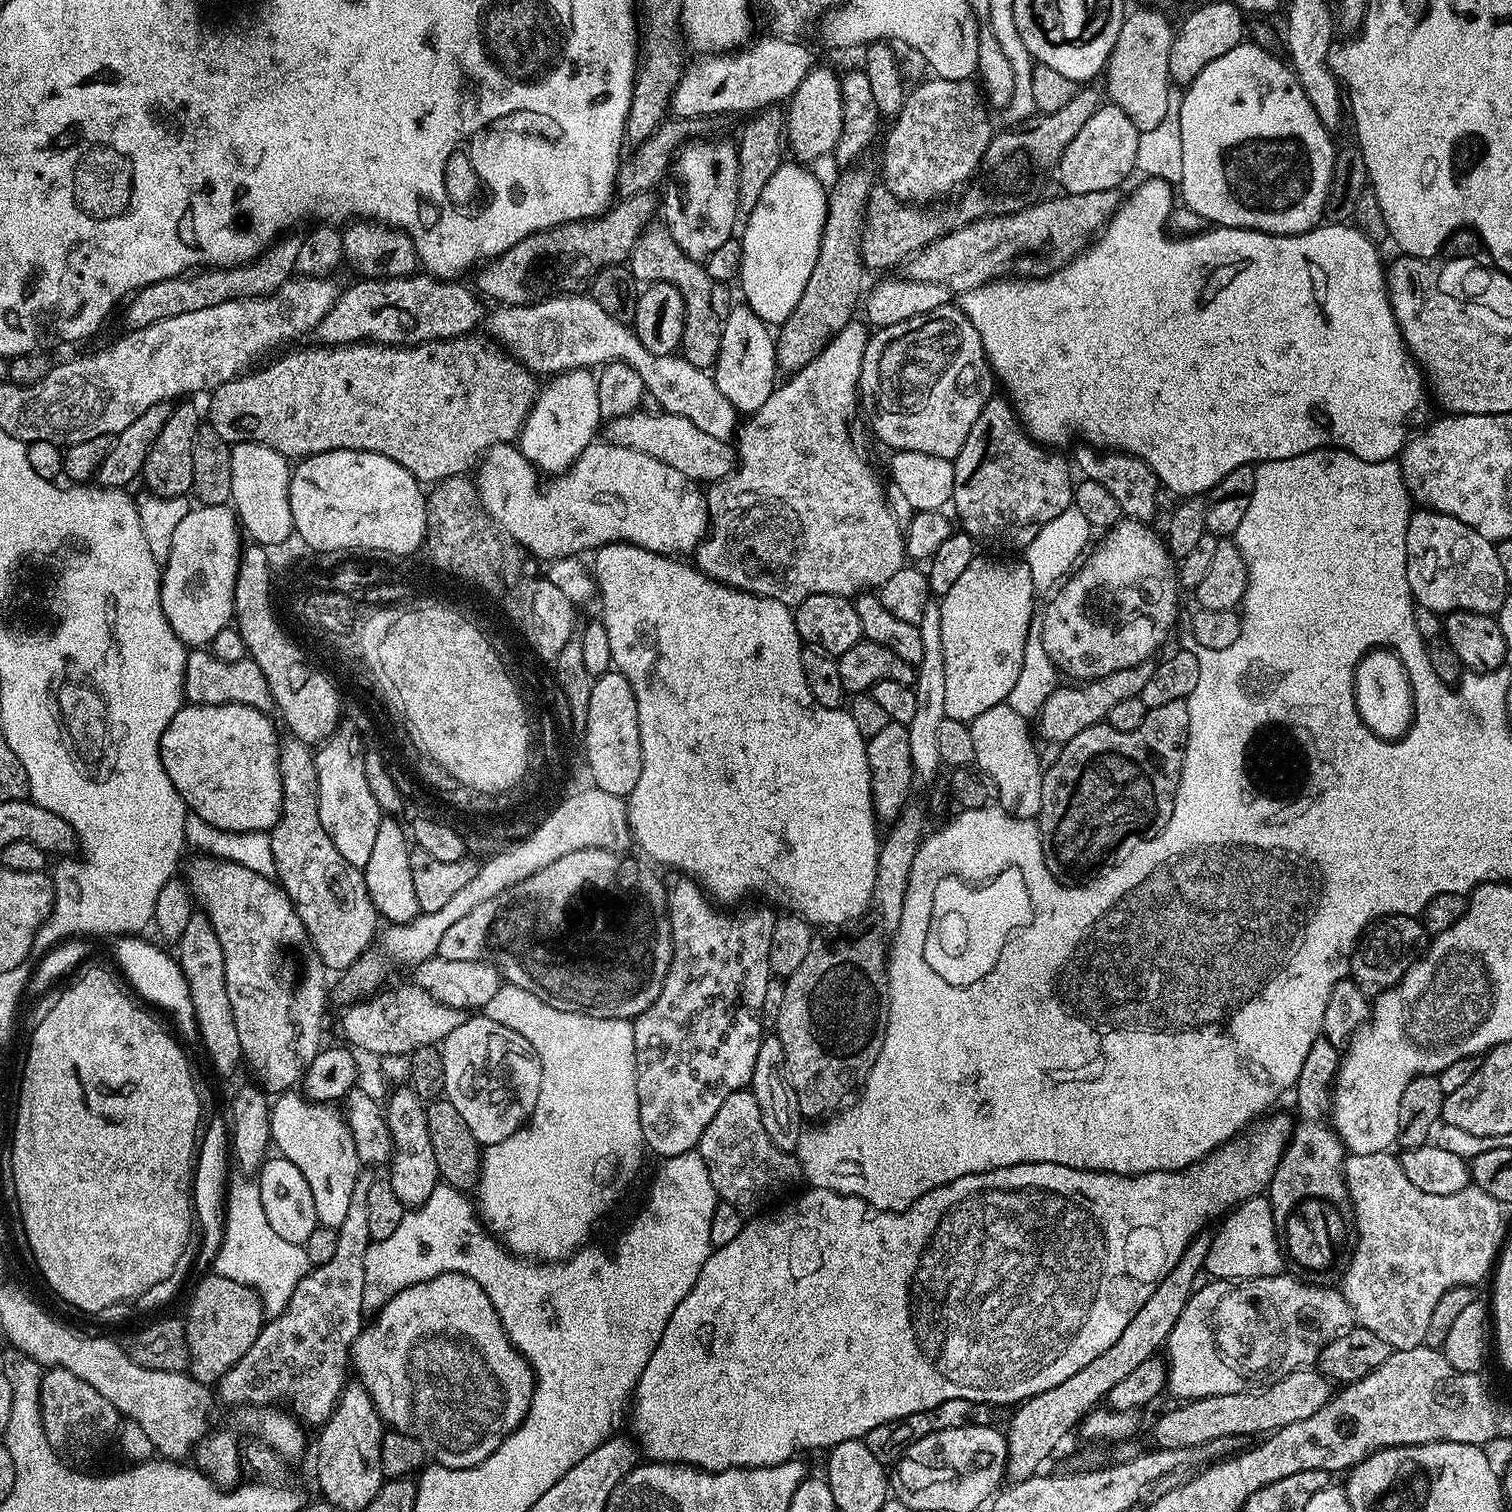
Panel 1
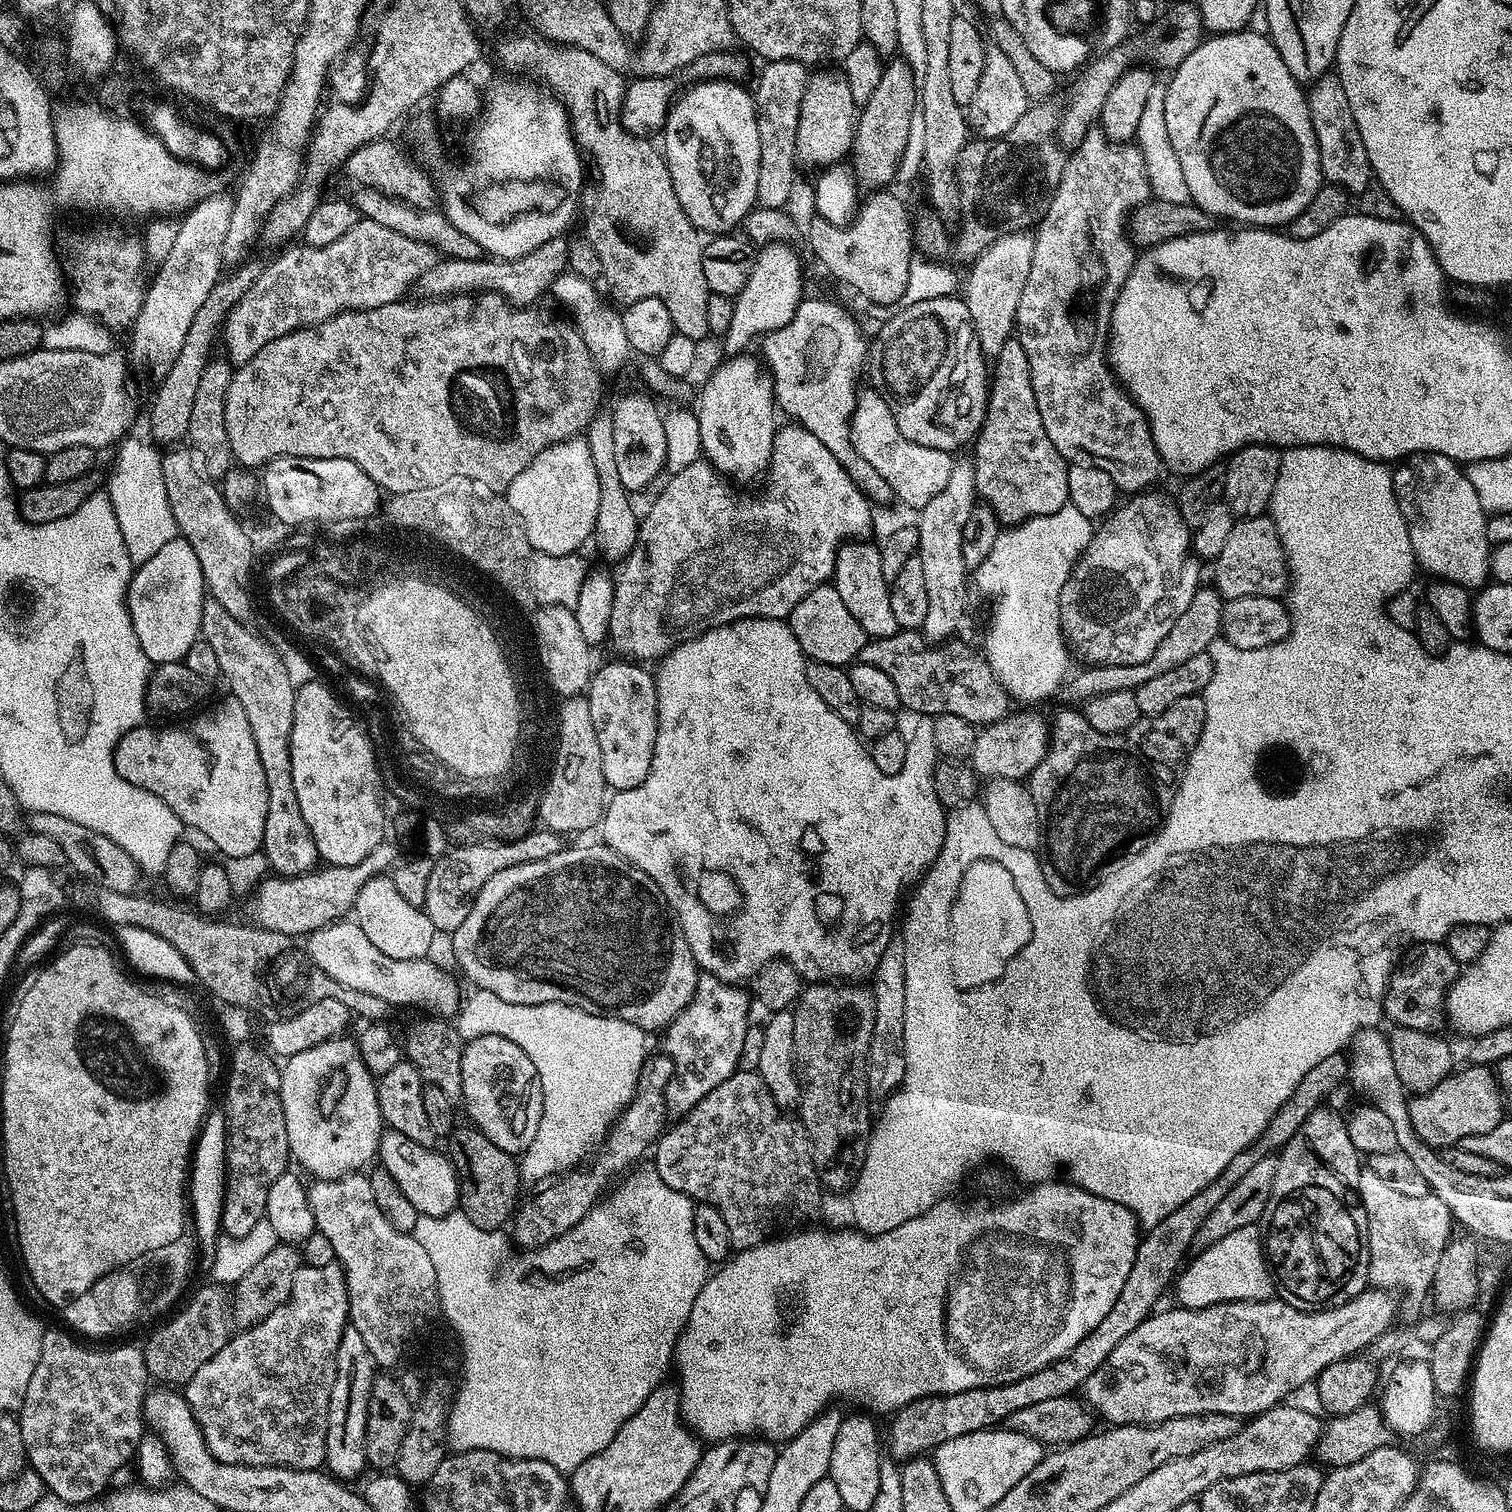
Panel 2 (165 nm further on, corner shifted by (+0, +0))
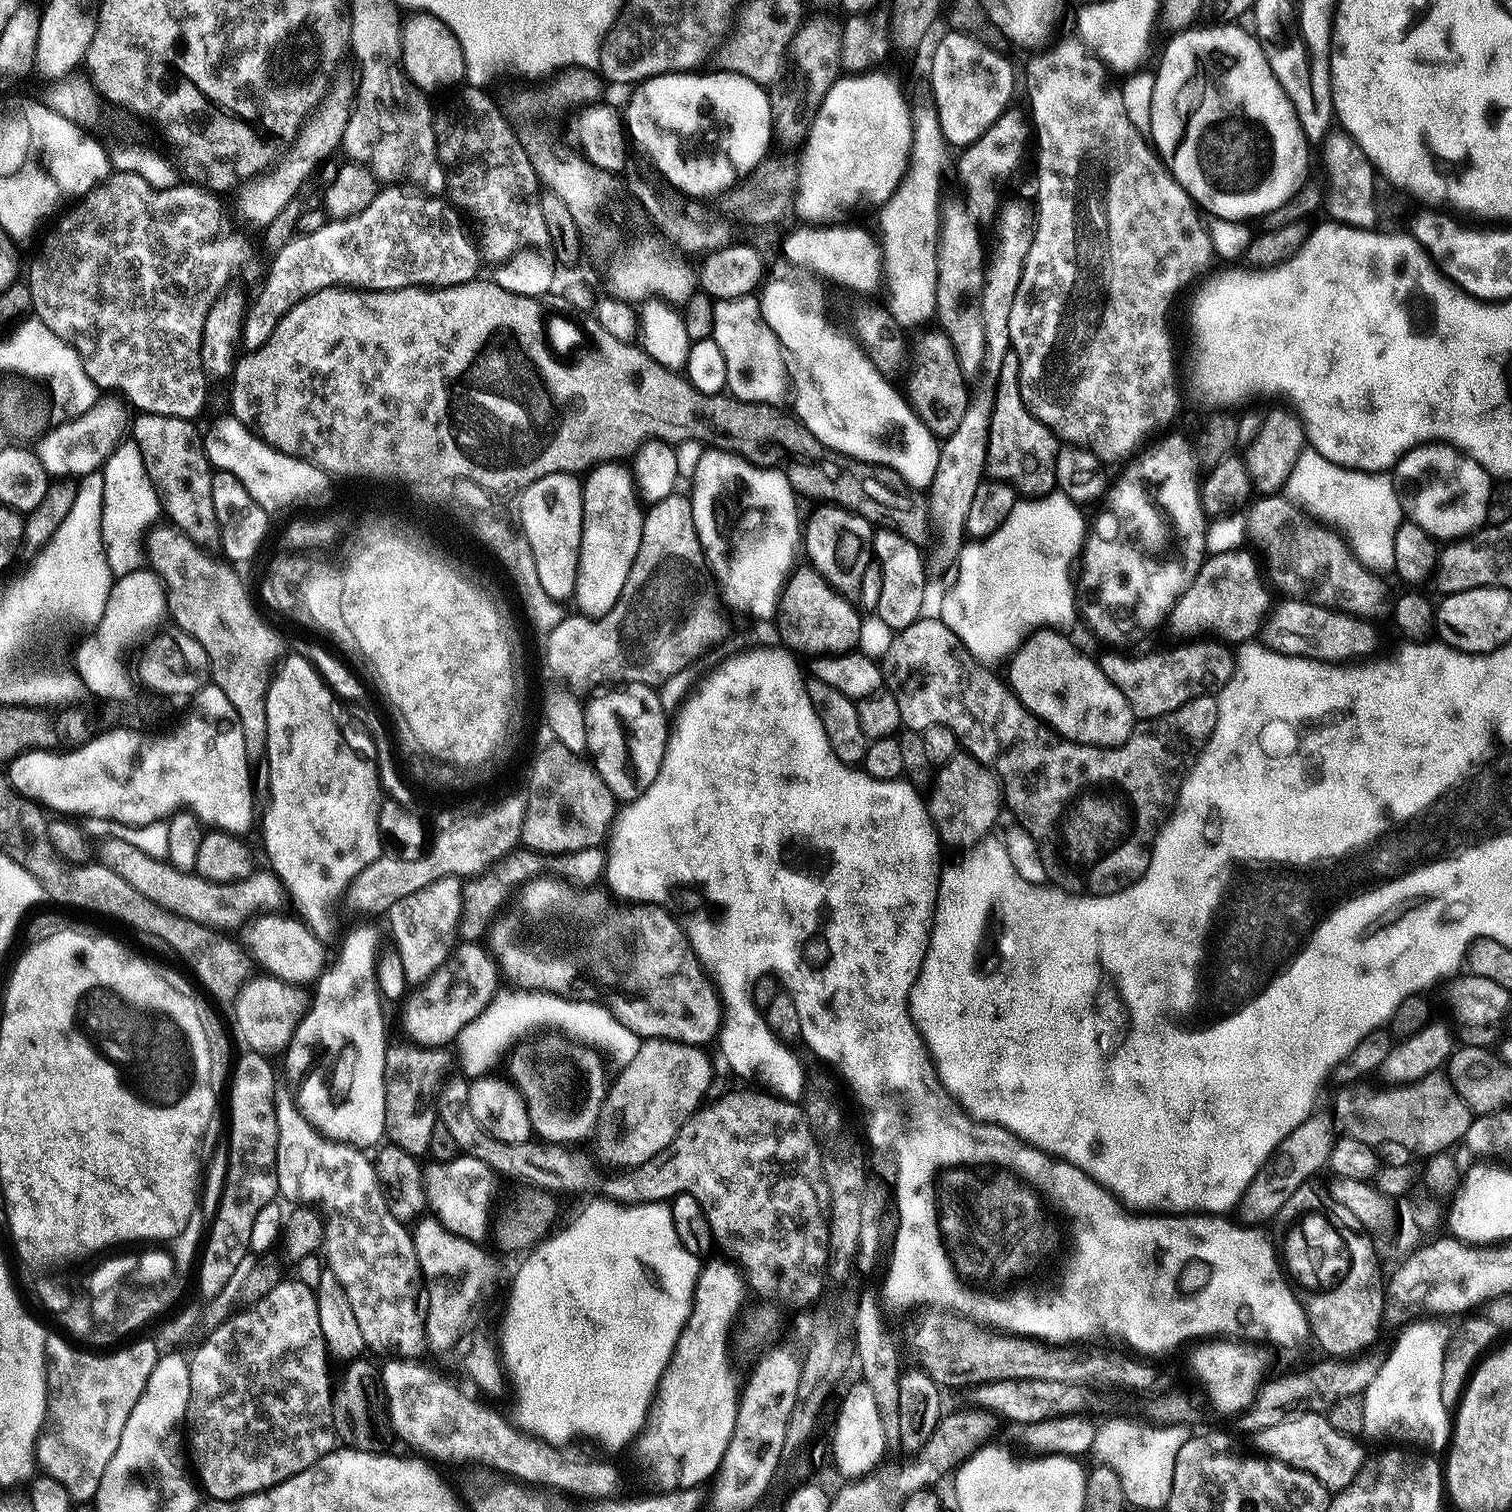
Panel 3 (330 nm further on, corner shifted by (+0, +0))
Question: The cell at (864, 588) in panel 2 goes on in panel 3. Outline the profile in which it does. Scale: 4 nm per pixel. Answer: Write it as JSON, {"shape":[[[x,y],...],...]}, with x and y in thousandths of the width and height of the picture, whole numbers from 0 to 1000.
{"shape":[[[542,335],[537,342],[534,342],[530,349],[530,362],[534,364],[534,372],[546,382],[553,392],[562,396],[569,394],[571,381],[578,372],[577,356],[578,348],[567,339],[552,335]]]}

